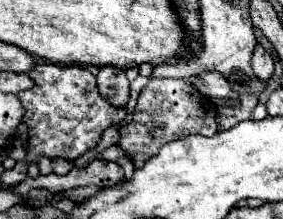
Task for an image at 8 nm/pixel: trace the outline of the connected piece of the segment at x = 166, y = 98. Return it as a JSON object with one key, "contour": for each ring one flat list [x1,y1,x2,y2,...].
{"contour":[[154,79,144,85,138,95,136,109,132,113,132,121,120,129,120,147,132,159,134,167,142,167,158,149,174,139,186,135,206,135,212,137,216,133,216,105,208,101,196,87,184,83,182,79]]}

